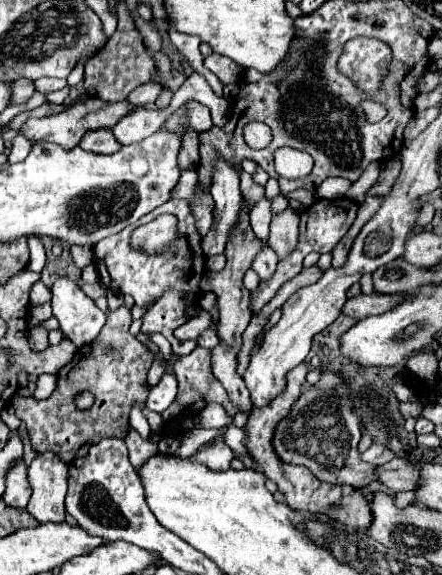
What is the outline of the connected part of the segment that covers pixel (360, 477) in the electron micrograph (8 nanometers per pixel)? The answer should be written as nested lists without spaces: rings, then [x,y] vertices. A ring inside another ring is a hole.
[[[323,373],[315,385],[307,387],[301,393],[301,397],[293,403],[291,413],[277,425],[273,435],[273,447],[285,463],[303,465],[311,469],[311,473],[321,481],[361,489],[375,481],[375,467],[361,461],[361,455],[357,451],[357,443],[361,439],[359,425],[361,421],[351,411],[349,393],[343,379],[339,379],[339,375],[335,373]],[[307,455],[319,455],[319,461]]]

